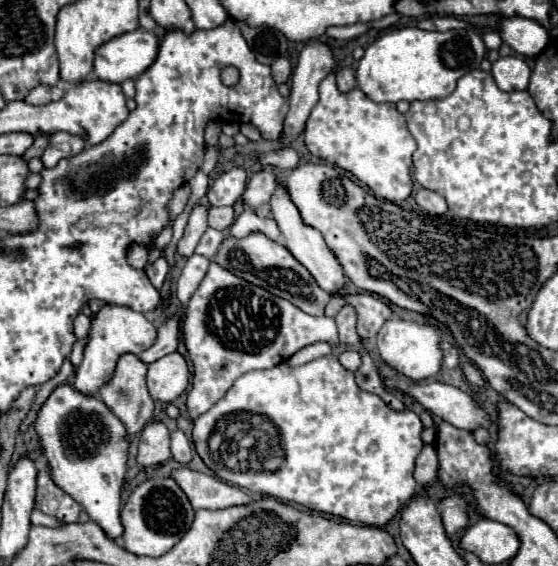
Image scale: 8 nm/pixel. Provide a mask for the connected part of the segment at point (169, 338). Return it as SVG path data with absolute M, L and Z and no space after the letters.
M172 318L172 320L164 322L158 328L158 340L154 342L154 346L144 350L138 358L144 364L152 364L152 362L160 360L166 354L176 352L176 346L178 346L178 328L180 328L180 318Z

